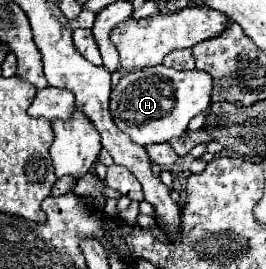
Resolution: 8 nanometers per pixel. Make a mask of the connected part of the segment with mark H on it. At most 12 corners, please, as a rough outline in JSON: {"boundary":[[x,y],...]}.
{"boundary":[[133,70],[109,112],[135,144],[181,136],[211,106],[213,78]]}

